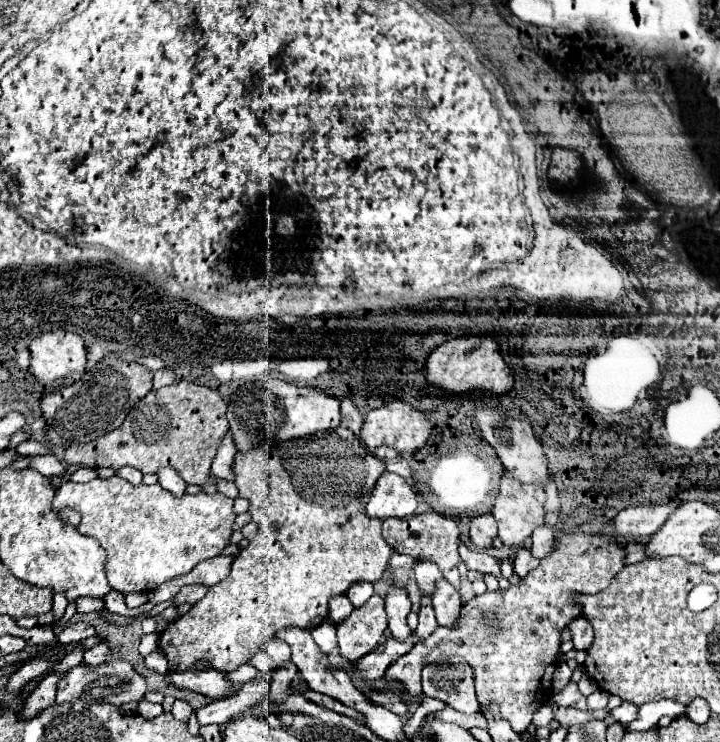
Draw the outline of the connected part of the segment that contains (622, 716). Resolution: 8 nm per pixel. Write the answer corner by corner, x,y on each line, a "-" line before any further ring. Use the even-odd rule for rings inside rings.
624,701
623,705
611,710
611,715
613,715
613,718
617,721
621,722
621,724
628,724
637,717
637,711
639,711
638,706
631,702
-
631,711
633,711
633,713
631,713

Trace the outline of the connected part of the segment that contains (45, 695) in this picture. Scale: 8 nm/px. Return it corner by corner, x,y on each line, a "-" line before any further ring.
51,671
49,675
45,675
39,685
35,687
35,691
27,697
27,705
23,711
23,717
33,717
33,713
43,711
45,707
49,707
53,703
53,697
57,695
57,681
61,681
61,673
59,671

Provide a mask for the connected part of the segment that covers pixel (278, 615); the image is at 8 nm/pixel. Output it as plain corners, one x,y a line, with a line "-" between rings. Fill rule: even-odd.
337,427
337,429
327,429
327,431
321,431
321,433
313,433
309,437
299,437
295,441
285,441
281,445
269,445
269,443
263,443
259,447
253,447
251,451
237,451
235,455
235,463
233,463
233,473
235,473
235,487
239,491
239,497
245,497
251,501
249,505
249,515
253,517
253,521
259,525
259,533
257,537
235,557
233,565
231,565
231,573
227,579
219,581
217,585
209,587
207,589
207,595
193,605
193,609
185,615
185,617
179,617
175,619
163,633
161,633
161,651
167,655
169,659
169,669
187,669
191,667
195,661
199,659
205,659
211,663
213,669
221,671
221,673
227,673
227,671
233,671
237,669
239,665
247,663
249,657
253,657
253,653
257,651
257,645
269,641
277,631
281,629
287,629
287,627
301,627
301,629
313,629
317,625
321,625
325,619
327,619
327,603
333,595
341,595
349,589
349,585
353,581
377,581
381,579
383,571
385,571
385,565
393,553
393,549
385,543
383,535
381,535
381,523
379,519
371,519
367,513
365,513
365,501
369,501
371,497
371,491
373,491
373,485
377,483
377,477
385,471
385,463
377,459
377,463
369,463
371,461
371,455
363,449
363,445
359,443
359,439
353,435
353,431
345,429
345,427

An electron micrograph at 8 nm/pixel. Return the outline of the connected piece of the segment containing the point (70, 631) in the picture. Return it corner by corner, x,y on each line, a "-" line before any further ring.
73,623
73,625
67,625
57,639
61,645
67,645
67,643
79,643
93,635
97,635
97,631
89,623

